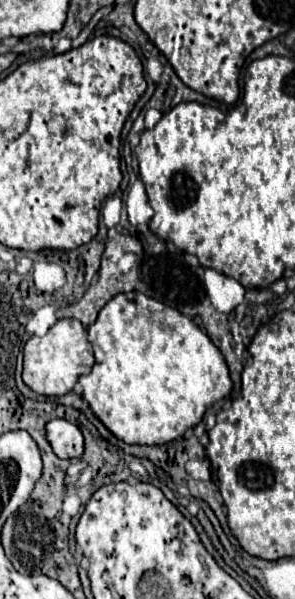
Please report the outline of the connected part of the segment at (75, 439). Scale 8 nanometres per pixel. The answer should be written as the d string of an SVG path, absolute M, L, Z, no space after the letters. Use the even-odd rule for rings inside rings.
M55 418L47 422L45 436L59 458L79 458L83 454L83 436L79 428L67 420Z

